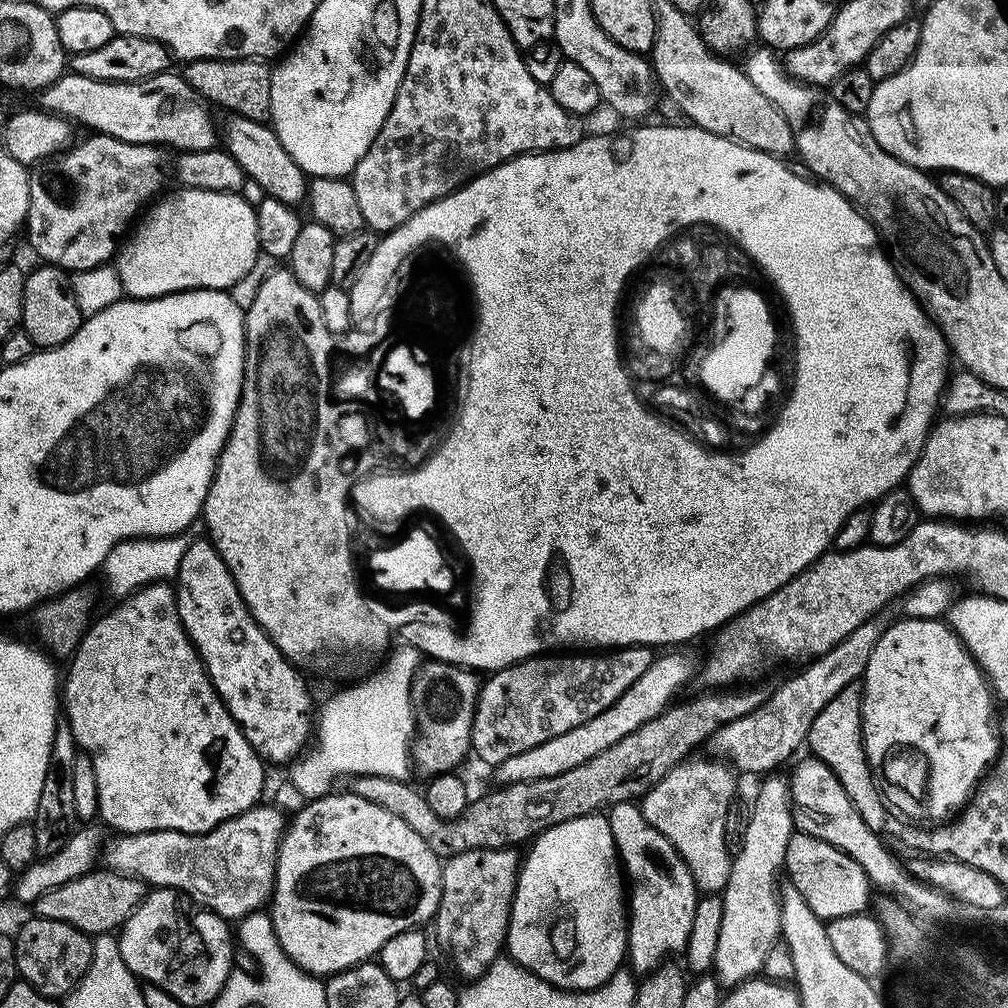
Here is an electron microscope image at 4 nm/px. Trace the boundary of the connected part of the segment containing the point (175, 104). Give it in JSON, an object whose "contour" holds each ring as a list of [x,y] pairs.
{"contour":[[[165,70],[149,79],[127,84],[65,74],[39,93],[39,107],[73,121],[81,120],[82,123],[96,128],[92,130],[97,133],[112,136],[123,144],[169,144],[175,150],[185,152],[215,149],[216,128],[212,125],[211,114],[207,112],[209,109],[203,103],[188,104],[187,98],[180,96],[181,77],[171,76],[170,73],[171,71]]]}

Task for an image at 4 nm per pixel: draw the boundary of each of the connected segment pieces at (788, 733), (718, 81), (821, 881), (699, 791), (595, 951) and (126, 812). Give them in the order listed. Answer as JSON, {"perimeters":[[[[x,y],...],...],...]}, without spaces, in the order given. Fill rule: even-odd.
{"perimeters":[[[[880,618],[862,622],[854,634],[850,634],[838,646],[834,646],[824,656],[813,659],[805,672],[789,678],[785,684],[776,688],[776,693],[769,695],[759,708],[737,720],[721,725],[714,733],[716,748],[724,756],[732,759],[731,767],[740,772],[771,773],[779,764],[784,764],[808,739],[808,731],[818,718],[822,709],[843,692],[855,685],[863,677],[870,662],[870,654],[882,638],[886,624]],[[772,768],[772,769],[771,769]],[[740,771],[740,772],[739,772]]],[[[664,2],[657,3],[654,11],[656,40],[652,43],[650,63],[663,95],[665,92],[692,119],[689,121],[695,127],[769,152],[772,156],[787,157],[787,152],[791,153],[794,148],[792,131],[778,106],[774,106],[737,65],[735,68],[727,64],[724,61],[727,59],[712,52],[698,28],[679,8]]],[[[793,831],[786,846],[784,868],[790,883],[798,888],[814,914],[825,922],[863,913],[868,908],[870,881],[862,866],[858,866],[858,862],[851,860],[842,850],[830,846],[830,842],[822,842],[822,838],[814,838],[808,832]]],[[[696,764],[679,768],[664,776],[642,798],[646,822],[657,828],[676,848],[688,867],[693,885],[701,893],[723,893],[728,885],[733,858],[733,853],[726,846],[724,827],[728,806],[734,800],[732,791],[736,788],[737,777],[727,767],[716,768],[713,772]]],[[[607,815],[575,816],[573,820],[564,820],[544,829],[531,844],[528,857],[525,860],[523,857],[519,865],[516,892],[512,895],[507,955],[557,988],[598,988],[621,969],[623,964],[620,963],[625,963],[630,919],[626,911],[626,884],[622,879],[622,865],[616,855],[616,843],[610,834]]],[[[150,583],[136,589],[131,595],[123,597],[113,612],[108,612],[100,621],[89,627],[80,640],[80,645],[70,657],[72,665],[68,668],[68,677],[62,680],[62,712],[70,726],[79,751],[92,760],[92,769],[98,782],[99,819],[105,820],[117,833],[135,834],[138,832],[190,832],[199,834],[216,828],[222,821],[253,807],[261,799],[260,791],[264,788],[265,761],[253,750],[244,736],[235,718],[228,713],[228,708],[217,694],[204,662],[188,638],[188,631],[180,621],[176,605],[176,589],[171,583]]]]}

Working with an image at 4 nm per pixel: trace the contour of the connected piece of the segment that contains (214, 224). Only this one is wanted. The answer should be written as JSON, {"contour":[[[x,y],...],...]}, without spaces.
{"contour":[[[185,187],[179,191],[156,205],[153,203],[143,213],[142,219],[127,233],[114,257],[120,287],[129,297],[151,300],[154,296],[169,296],[172,292],[188,292],[192,288],[228,290],[254,266],[256,255],[260,252],[256,210],[234,192]]]}

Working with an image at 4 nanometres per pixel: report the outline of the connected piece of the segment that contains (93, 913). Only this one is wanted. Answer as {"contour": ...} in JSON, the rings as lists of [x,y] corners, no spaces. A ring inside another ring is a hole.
{"contour":[[[93,870],[62,886],[43,892],[34,905],[34,912],[38,916],[66,922],[89,934],[112,934],[128,921],[128,917],[145,895],[146,884],[139,876],[109,870]]]}

